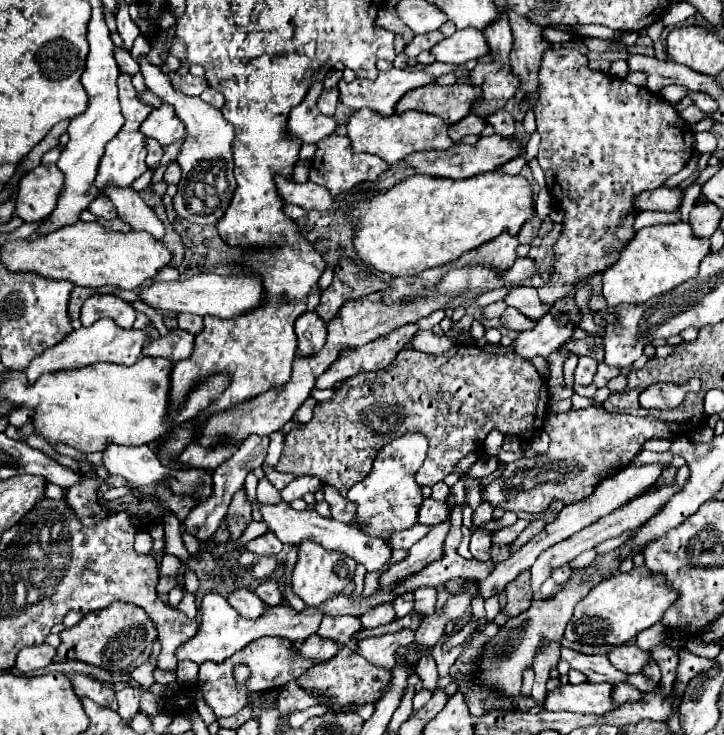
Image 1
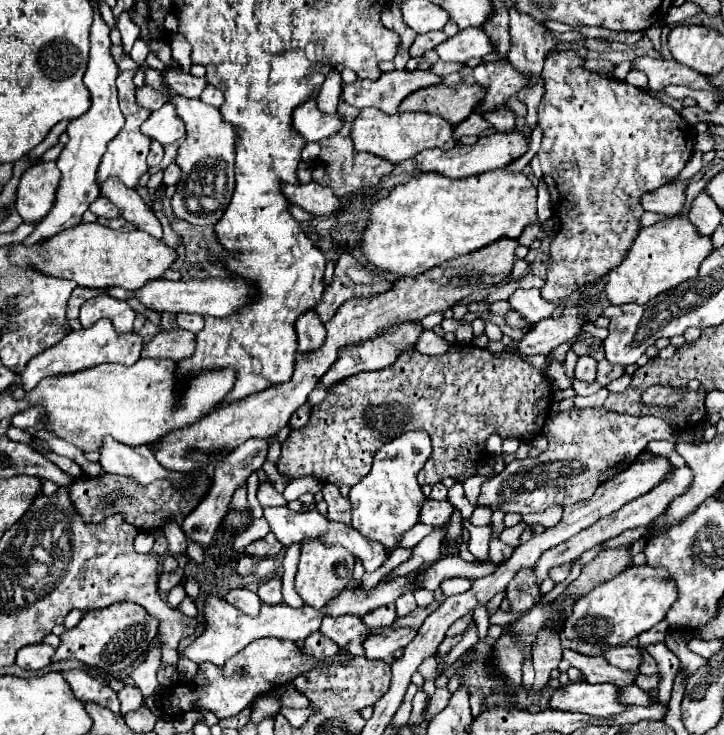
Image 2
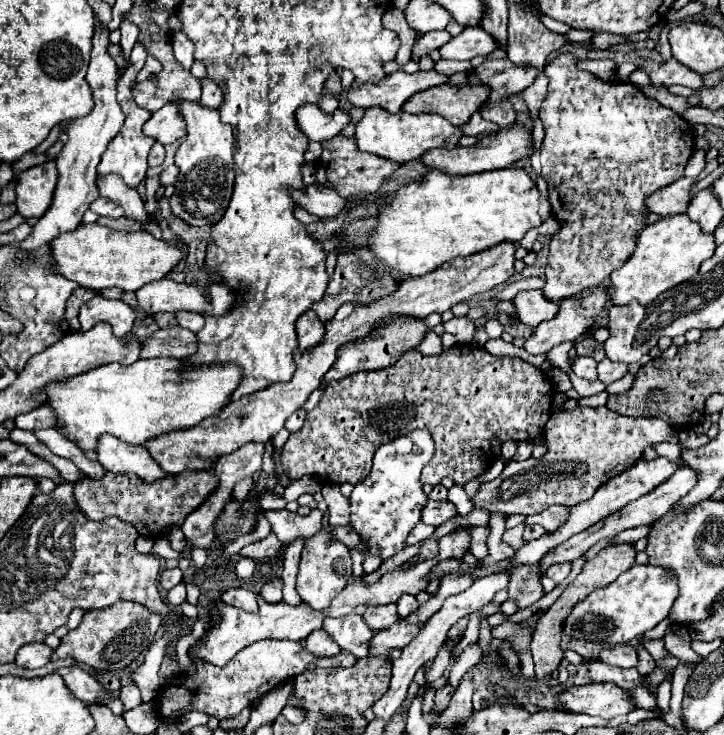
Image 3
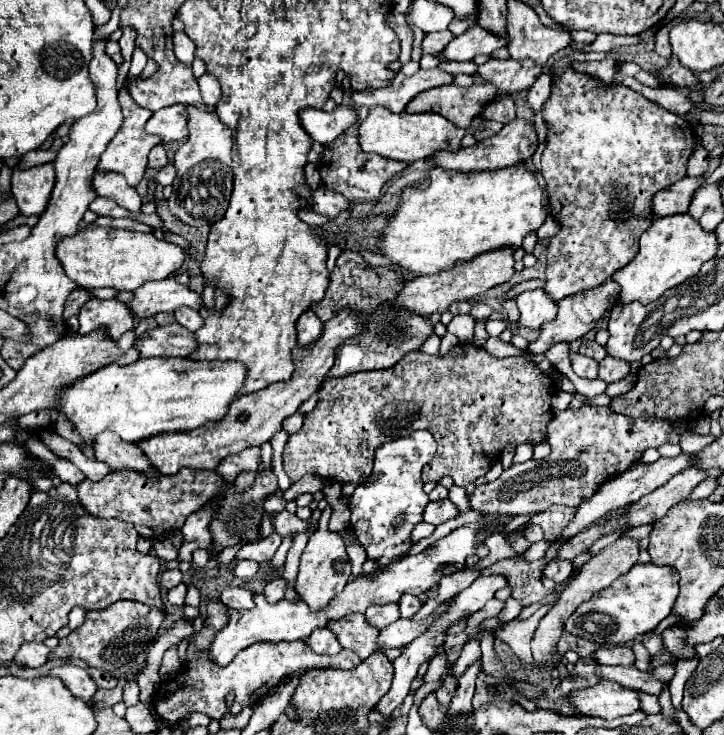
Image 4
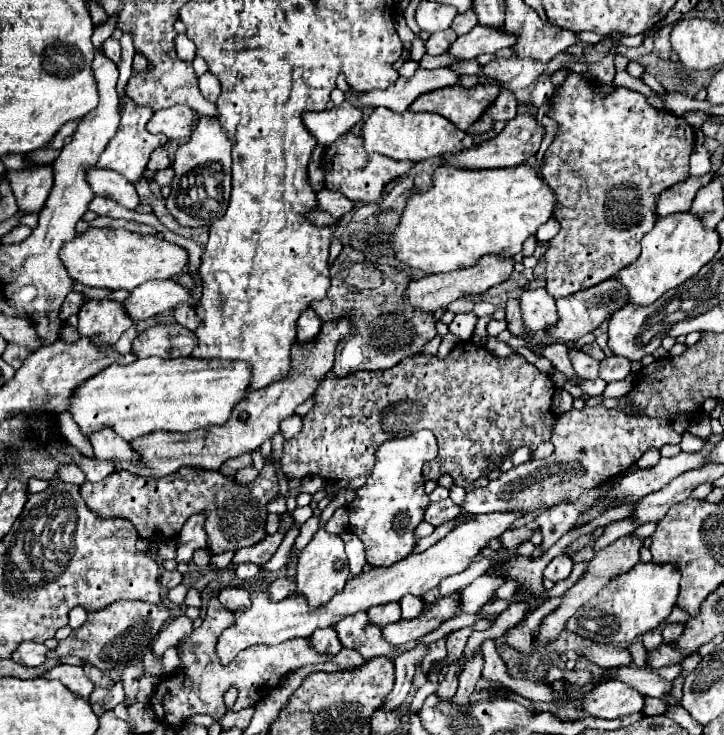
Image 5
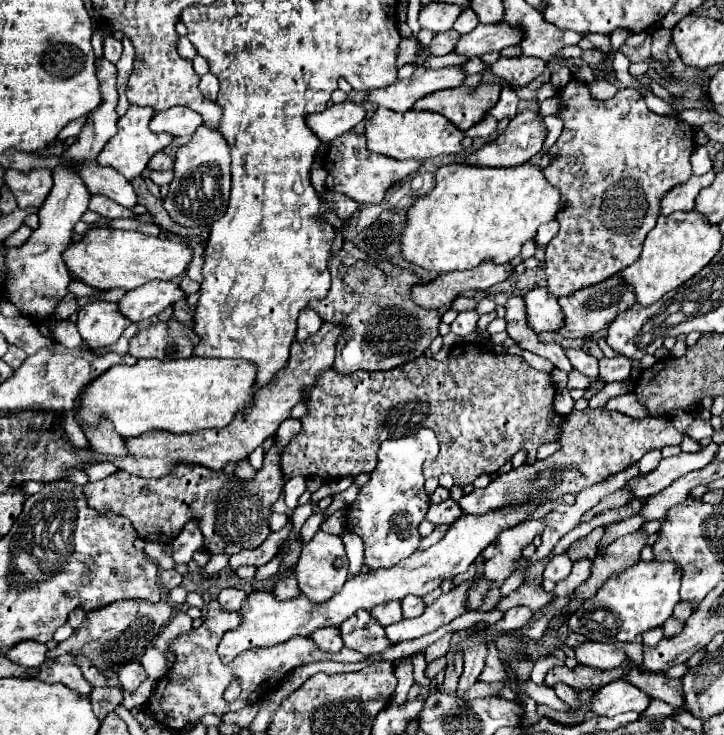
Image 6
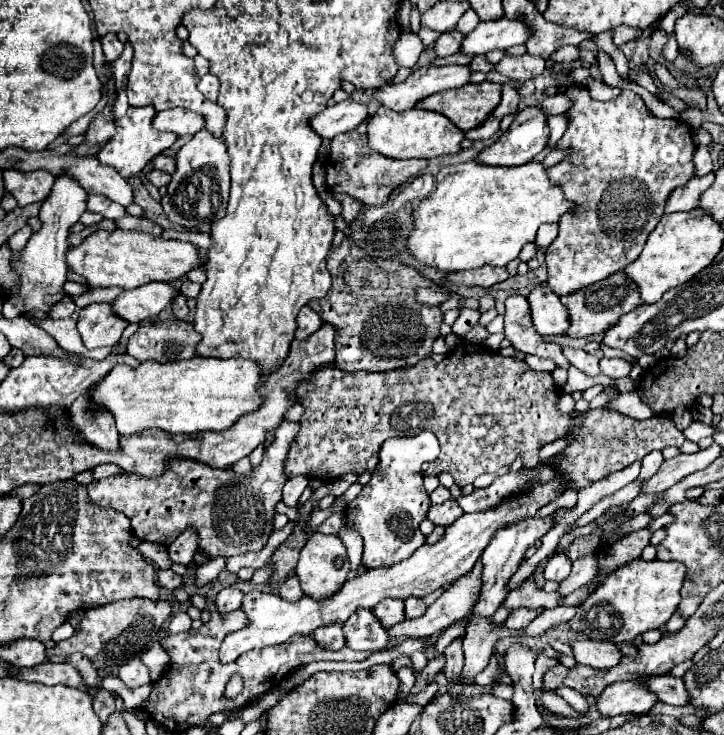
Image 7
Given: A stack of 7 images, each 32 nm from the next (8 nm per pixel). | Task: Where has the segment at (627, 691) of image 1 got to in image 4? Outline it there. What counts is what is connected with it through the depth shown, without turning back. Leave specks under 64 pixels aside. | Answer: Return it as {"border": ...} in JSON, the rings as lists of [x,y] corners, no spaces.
{"border":[[[640,694],[640,696],[642,696],[642,710],[646,714],[660,714],[658,696],[650,696],[650,694]]]}

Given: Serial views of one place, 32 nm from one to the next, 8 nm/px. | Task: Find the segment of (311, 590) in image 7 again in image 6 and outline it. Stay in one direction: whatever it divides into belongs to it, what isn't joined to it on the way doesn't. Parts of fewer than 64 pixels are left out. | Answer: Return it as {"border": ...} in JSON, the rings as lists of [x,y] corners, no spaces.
{"border":[[[318,530],[314,534],[314,538],[308,544],[302,546],[302,554],[300,554],[300,560],[298,560],[296,568],[294,568],[294,574],[298,578],[302,594],[308,596],[316,604],[326,602],[336,592],[340,592],[340,588],[348,580],[348,558],[346,558],[344,544],[342,544],[340,536],[326,534],[322,530]]]}

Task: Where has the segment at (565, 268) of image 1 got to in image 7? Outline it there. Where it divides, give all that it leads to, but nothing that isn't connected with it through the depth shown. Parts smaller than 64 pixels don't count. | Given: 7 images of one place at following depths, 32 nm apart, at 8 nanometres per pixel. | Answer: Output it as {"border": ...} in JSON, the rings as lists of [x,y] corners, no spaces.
{"border":[[[568,88],[566,96],[570,96],[574,104],[566,112],[570,126],[560,138],[558,146],[572,146],[574,152],[564,162],[548,168],[548,174],[554,184],[562,186],[566,198],[578,204],[578,208],[574,214],[562,216],[560,234],[546,250],[548,286],[558,296],[566,296],[570,292],[576,292],[578,288],[600,282],[606,276],[624,270],[640,256],[648,234],[664,216],[664,204],[672,190],[684,186],[690,178],[694,178],[692,156],[696,152],[692,128],[686,122],[652,118],[644,100],[632,90],[622,90],[622,94],[610,102],[592,100],[588,90],[584,88]]]}

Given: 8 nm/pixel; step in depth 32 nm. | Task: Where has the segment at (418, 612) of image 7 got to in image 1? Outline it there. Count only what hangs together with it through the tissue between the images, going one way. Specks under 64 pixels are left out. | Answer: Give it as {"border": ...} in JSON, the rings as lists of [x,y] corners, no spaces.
{"border":[[[406,592],[402,596],[398,596],[394,600],[394,610],[396,610],[396,618],[402,618],[406,616],[410,610],[414,608],[414,594],[412,592]]]}

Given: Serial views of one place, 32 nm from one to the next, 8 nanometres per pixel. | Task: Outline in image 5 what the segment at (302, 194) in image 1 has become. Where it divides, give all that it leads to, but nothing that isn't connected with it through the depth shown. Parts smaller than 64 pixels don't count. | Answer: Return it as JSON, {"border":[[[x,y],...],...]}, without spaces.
{"border":[[[322,190],[316,194],[318,196],[318,206],[320,210],[326,210],[330,212],[334,218],[340,218],[344,216],[346,212],[352,212],[352,208],[356,206],[352,200],[348,200],[344,194],[340,192],[332,192],[332,190]]]}

